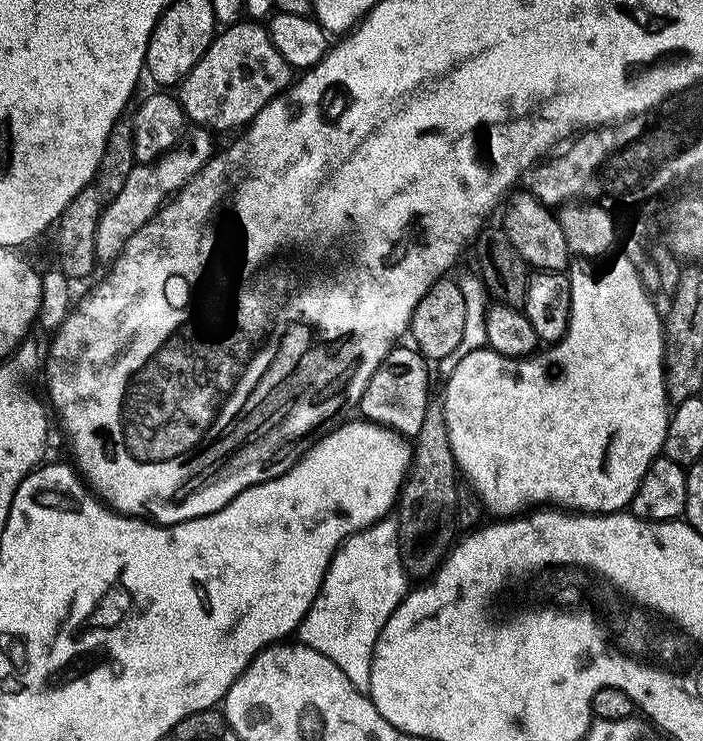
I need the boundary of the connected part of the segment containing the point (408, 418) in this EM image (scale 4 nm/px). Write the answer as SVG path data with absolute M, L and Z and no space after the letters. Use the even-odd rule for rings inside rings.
M397 346L391 354L378 366L374 378L364 391L364 397L358 405L358 412L370 424L381 424L405 438L420 435L422 422L426 422L426 414L430 407L428 401L428 368L429 361L420 355L415 347Z

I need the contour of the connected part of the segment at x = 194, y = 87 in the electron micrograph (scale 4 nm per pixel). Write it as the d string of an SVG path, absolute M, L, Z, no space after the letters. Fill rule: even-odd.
M241 22L225 27L217 35L206 58L179 85L178 99L185 116L193 125L200 124L196 126L201 129L213 133L227 128L244 130L271 100L288 91L293 83L294 69L278 54L271 31L260 22Z

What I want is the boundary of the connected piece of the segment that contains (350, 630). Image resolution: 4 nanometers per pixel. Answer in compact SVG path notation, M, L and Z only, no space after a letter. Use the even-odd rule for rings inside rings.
M389 518L365 532L357 532L355 536L348 537L340 545L339 552L332 557L328 577L320 587L320 594L298 629L300 642L307 648L318 650L320 654L325 654L326 658L330 658L346 674L351 684L362 693L367 693L372 686L372 656L377 639L410 591L408 576L404 573L406 563L400 557L398 532L397 521Z

